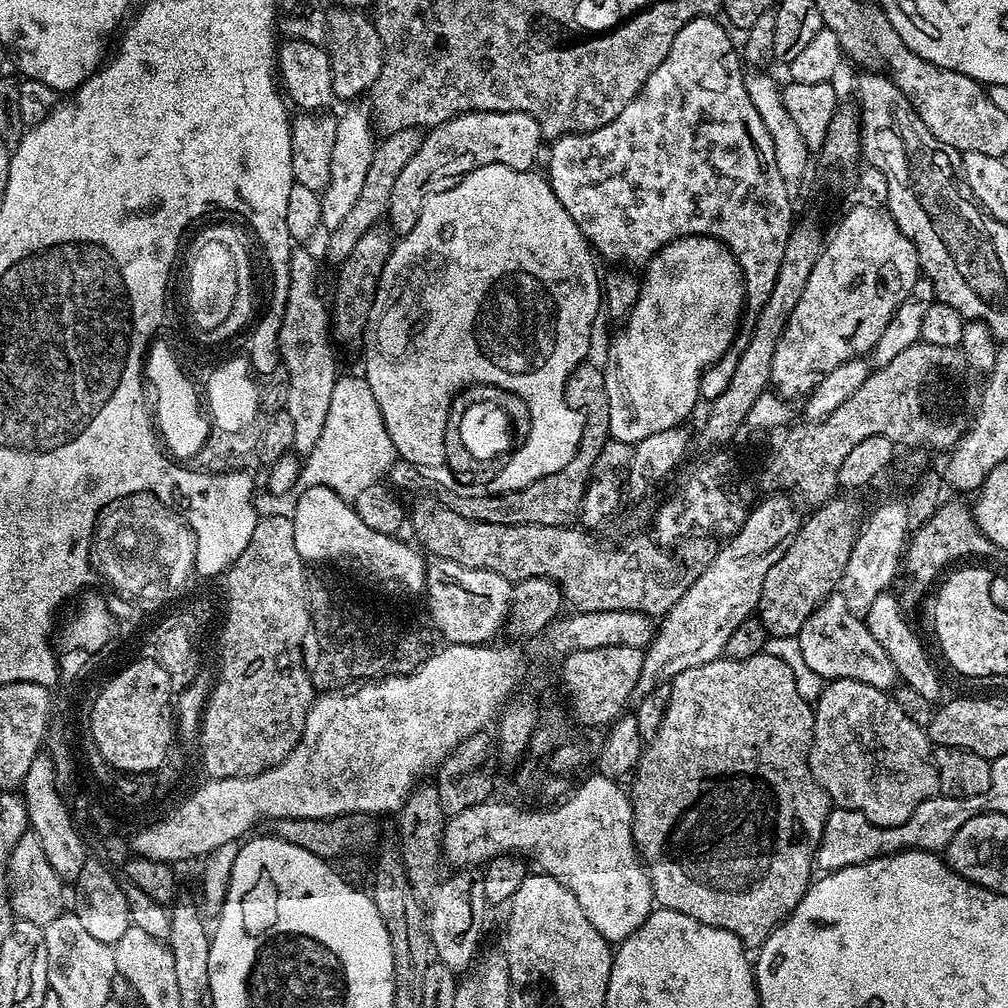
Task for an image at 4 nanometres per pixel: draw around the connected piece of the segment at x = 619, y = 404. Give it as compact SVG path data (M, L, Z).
M689 234L681 236L679 240L671 240L665 244L643 269L642 283L637 302L629 313L624 325L624 336L616 336L612 340L612 349L608 352L608 364L604 368L604 381L606 382L606 394L610 402L610 437L618 442L636 445L650 434L656 434L660 430L670 430L683 425L688 415L696 408L696 400L701 399L700 378L711 364L719 362L733 347L732 339L736 336L736 327L740 324L740 315L746 312L746 293L744 291L744 275L733 256L732 251L712 236Z

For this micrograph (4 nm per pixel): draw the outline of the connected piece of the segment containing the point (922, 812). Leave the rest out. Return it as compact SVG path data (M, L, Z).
M988 792L974 795L972 798L950 798L943 794L931 796L910 814L910 818L898 826L890 827L873 824L860 811L833 807L827 816L826 826L823 827L814 864L819 871L829 872L848 868L850 865L864 864L866 861L896 852L942 852L970 818L983 812L992 812L992 804L988 804Z

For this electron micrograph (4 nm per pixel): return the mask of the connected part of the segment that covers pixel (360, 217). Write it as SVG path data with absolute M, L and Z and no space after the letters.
M411 128L410 130L398 130L398 134L385 136L377 143L370 158L370 170L366 170L366 182L362 185L362 194L358 198L358 202L354 202L354 210L350 210L350 214L346 214L346 218L342 218L342 226L331 229L327 233L328 256L333 260L333 265L339 266L346 258L350 258L350 250L354 250L354 245L362 239L362 234L377 227L382 218L387 217L394 182L398 179L398 174L402 174L406 162L410 162L410 158L414 158L414 154L418 154L421 139L421 129Z

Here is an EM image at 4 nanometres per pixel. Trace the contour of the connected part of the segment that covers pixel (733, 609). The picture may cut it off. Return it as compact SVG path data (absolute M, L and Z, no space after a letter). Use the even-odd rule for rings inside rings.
M776 495L780 496L768 496L761 504L759 501L749 511L744 525L737 532L732 533L725 543L729 544L725 548L724 545L717 547L716 557L708 563L706 570L702 570L694 586L690 586L690 590L686 590L686 594L682 594L682 598L678 598L678 602L670 606L668 613L659 617L652 634L652 641L643 649L642 674L632 691L633 697L639 698L650 694L654 686L669 683L678 674L682 674L682 670L690 670L694 666L702 666L711 660L721 659L730 633L759 609L762 582L766 582L766 574L770 566L774 566L774 562L778 562L778 558L782 558L786 550L790 550L790 542L794 542L802 523L802 516L796 513L797 505L787 495Z

